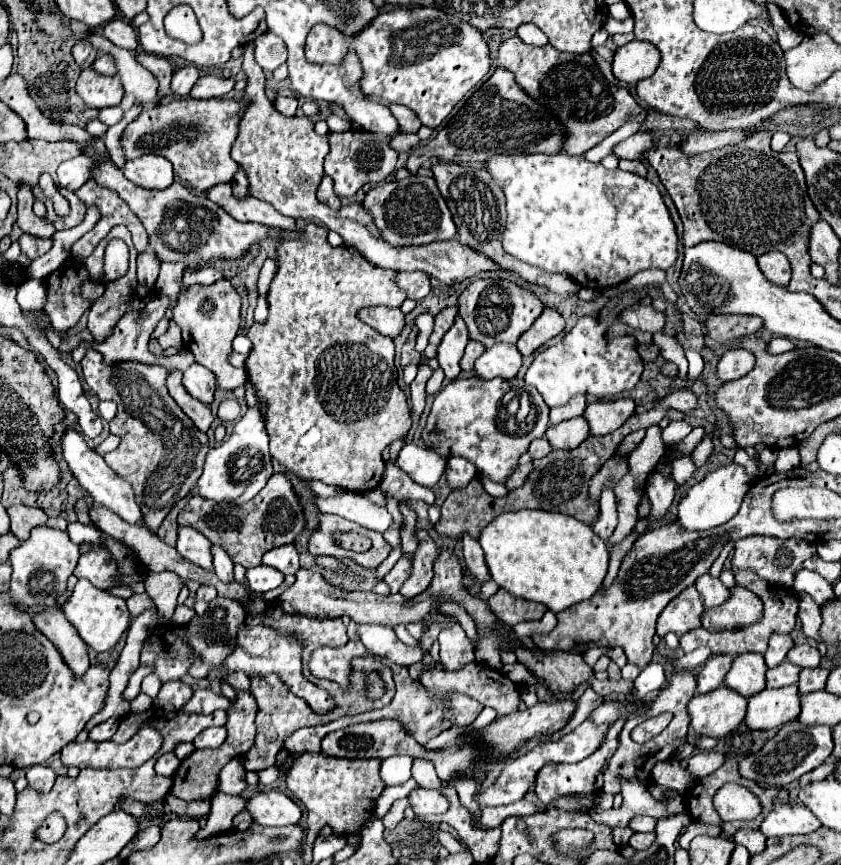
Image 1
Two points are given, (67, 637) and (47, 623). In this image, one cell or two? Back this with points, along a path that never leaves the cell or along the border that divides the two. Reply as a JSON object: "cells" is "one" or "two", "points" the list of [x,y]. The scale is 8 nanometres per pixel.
{"cells":"one","points":[[56,628]]}

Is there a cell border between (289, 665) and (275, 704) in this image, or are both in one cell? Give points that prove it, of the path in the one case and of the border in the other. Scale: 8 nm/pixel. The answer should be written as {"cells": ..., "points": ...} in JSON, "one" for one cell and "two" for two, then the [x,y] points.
{"cells":"two","points":[[251,679],[260,675],[277,675],[288,691],[304,698],[312,705],[312,709],[316,713],[324,714],[331,710]]}

